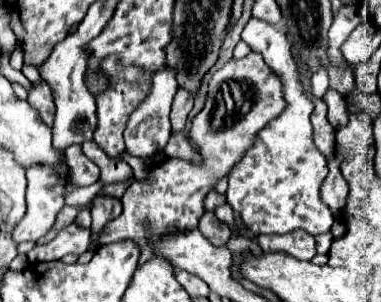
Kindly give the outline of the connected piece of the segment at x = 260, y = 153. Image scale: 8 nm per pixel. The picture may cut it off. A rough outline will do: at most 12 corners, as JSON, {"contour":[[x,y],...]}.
{"contour":[[282,28],[242,40],[280,78],[286,108],[230,170],[226,202],[254,236],[326,234],[328,164],[312,140]]}

